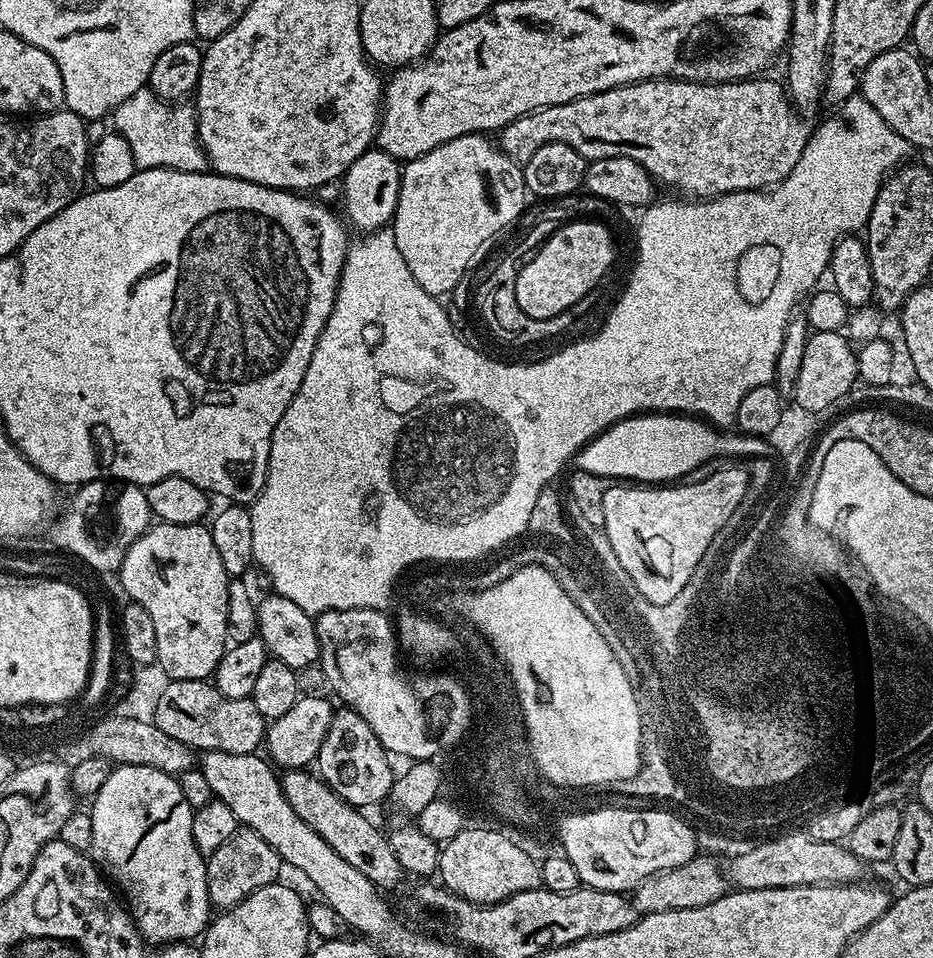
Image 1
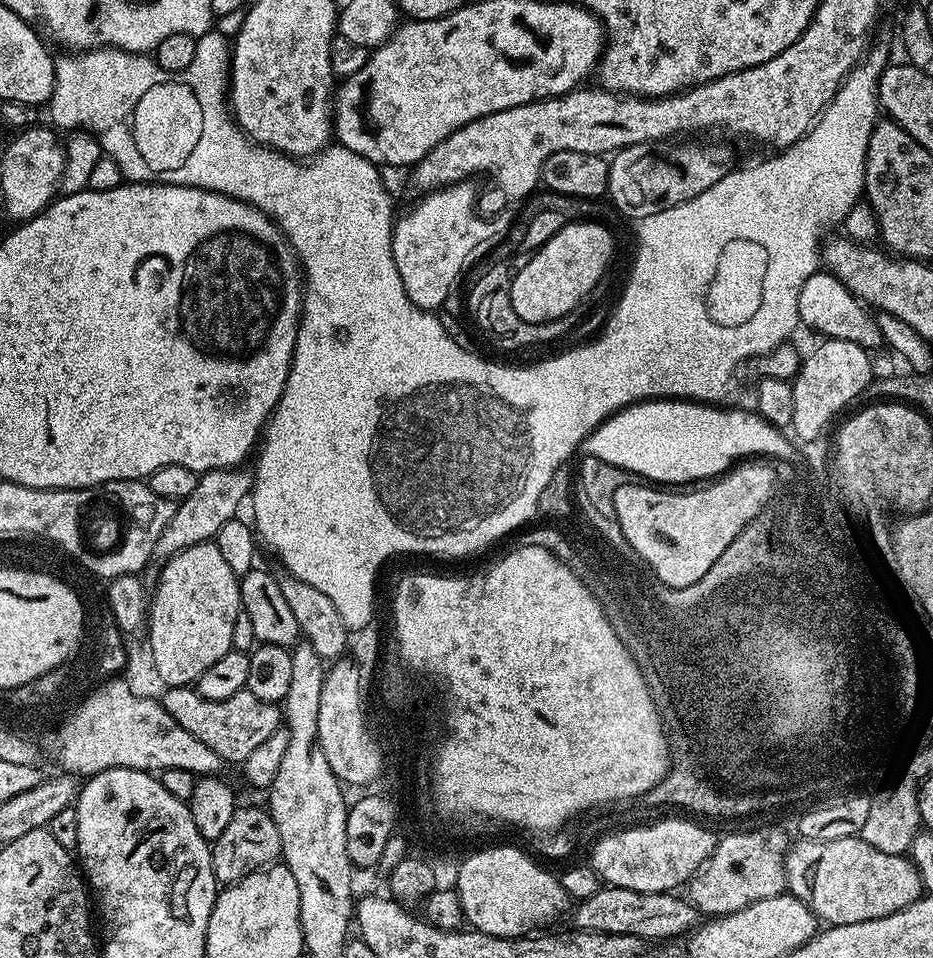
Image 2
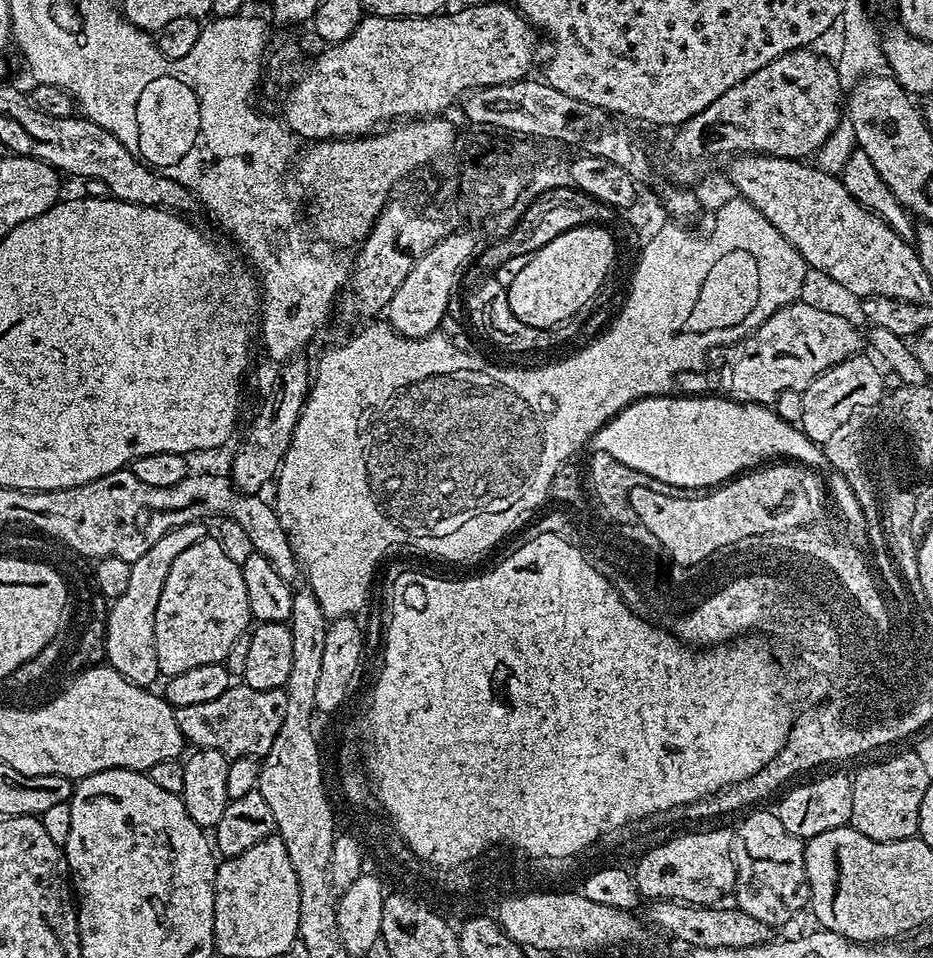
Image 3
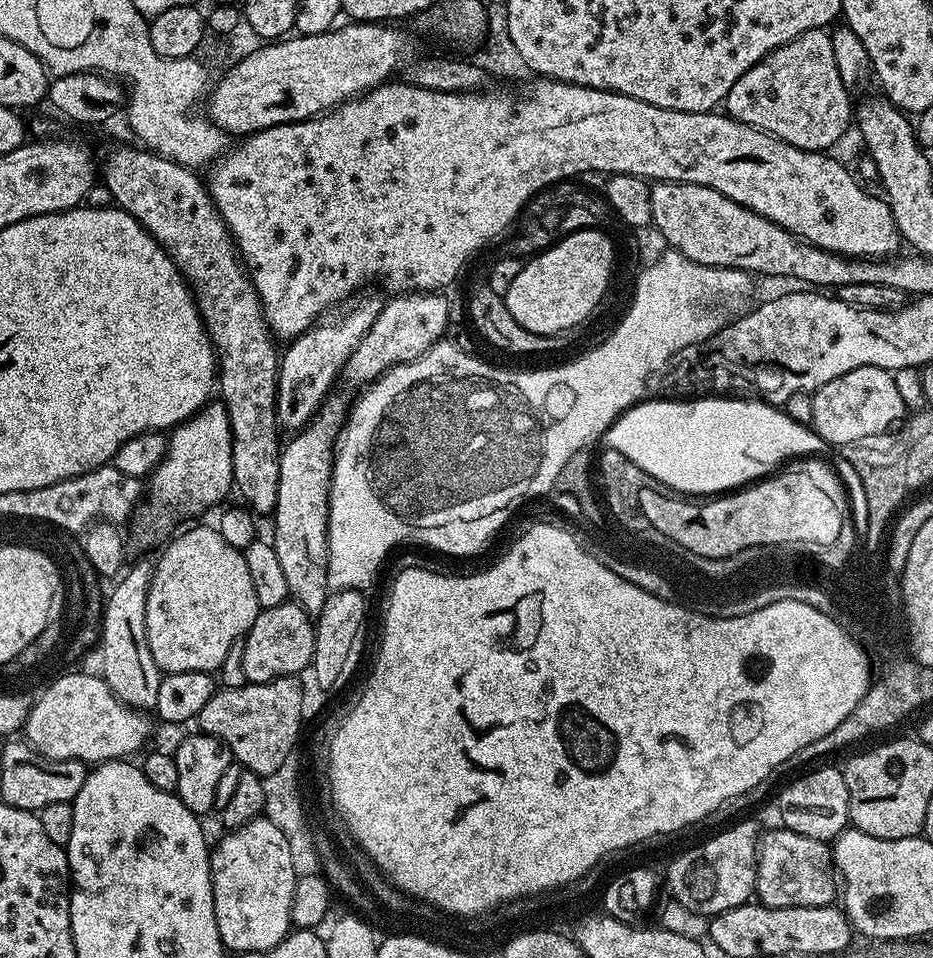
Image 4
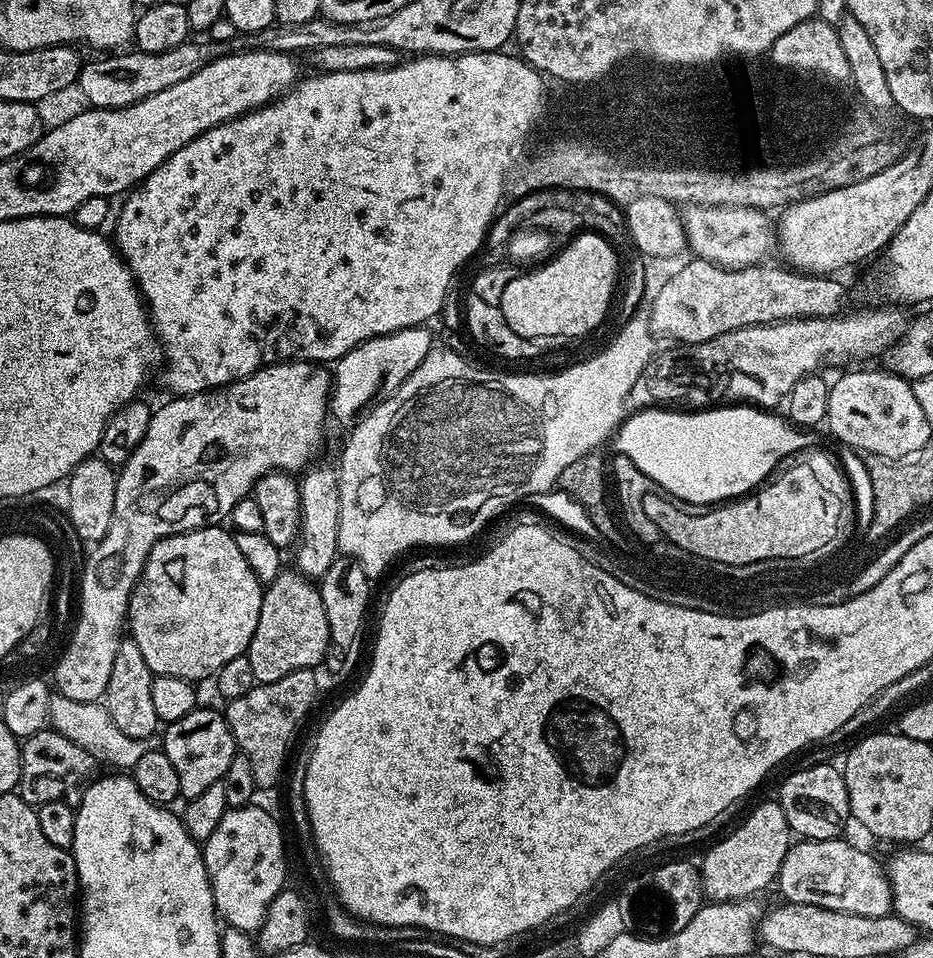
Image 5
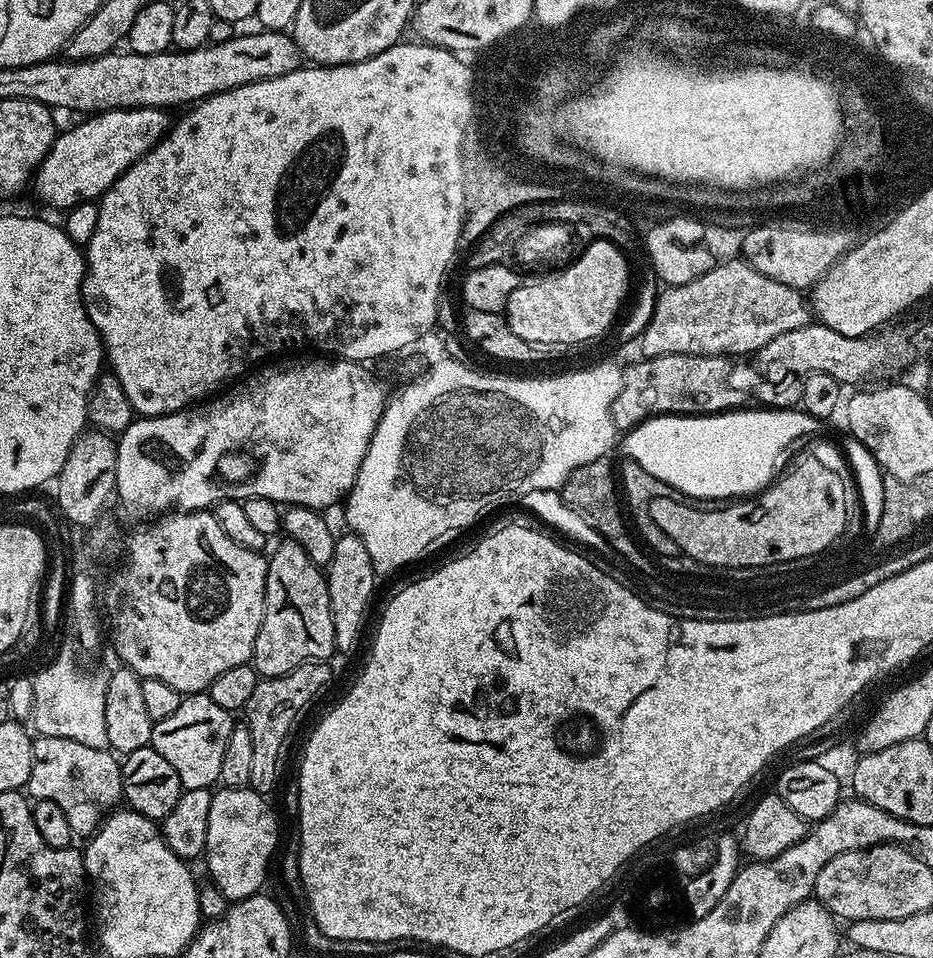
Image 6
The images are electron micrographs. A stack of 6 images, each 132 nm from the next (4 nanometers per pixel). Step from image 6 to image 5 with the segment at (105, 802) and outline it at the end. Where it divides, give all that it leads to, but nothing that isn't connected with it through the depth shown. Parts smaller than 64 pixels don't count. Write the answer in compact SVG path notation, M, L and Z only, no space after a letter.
M45 726L40 732L26 737L20 745L20 782L18 795L27 804L38 805L42 802L66 802L79 805L84 792L94 779L92 771L98 768L97 761L82 746L70 742L62 734Z

